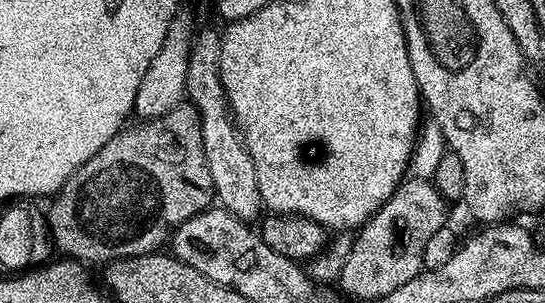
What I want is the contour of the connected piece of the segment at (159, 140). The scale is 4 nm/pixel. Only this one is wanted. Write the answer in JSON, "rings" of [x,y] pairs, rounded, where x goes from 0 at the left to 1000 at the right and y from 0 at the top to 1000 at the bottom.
{"rings":[[[332,347],[308,366],[301,380],[290,383],[286,393],[266,393],[251,403],[251,419],[242,419],[237,432],[222,429],[207,446],[206,462],[194,479],[187,479],[187,492],[180,492],[180,505],[172,505],[172,518],[165,518],[165,531],[158,531],[149,551],[134,564],[132,581],[112,611],[112,624],[99,644],[94,660],[90,690],[90,716],[94,719],[92,752],[99,766],[99,795],[103,799],[101,825],[112,845],[123,848],[127,858],[145,861],[149,871],[183,868],[182,875],[196,875],[209,855],[228,855],[239,842],[275,842],[288,825],[286,815],[294,799],[310,785],[312,766],[323,752],[328,736],[347,723],[352,710],[361,710],[365,696],[374,693],[391,667],[393,634],[385,571],[380,558],[380,525],[372,505],[372,459],[367,436],[367,389],[361,363],[350,347]]]}

